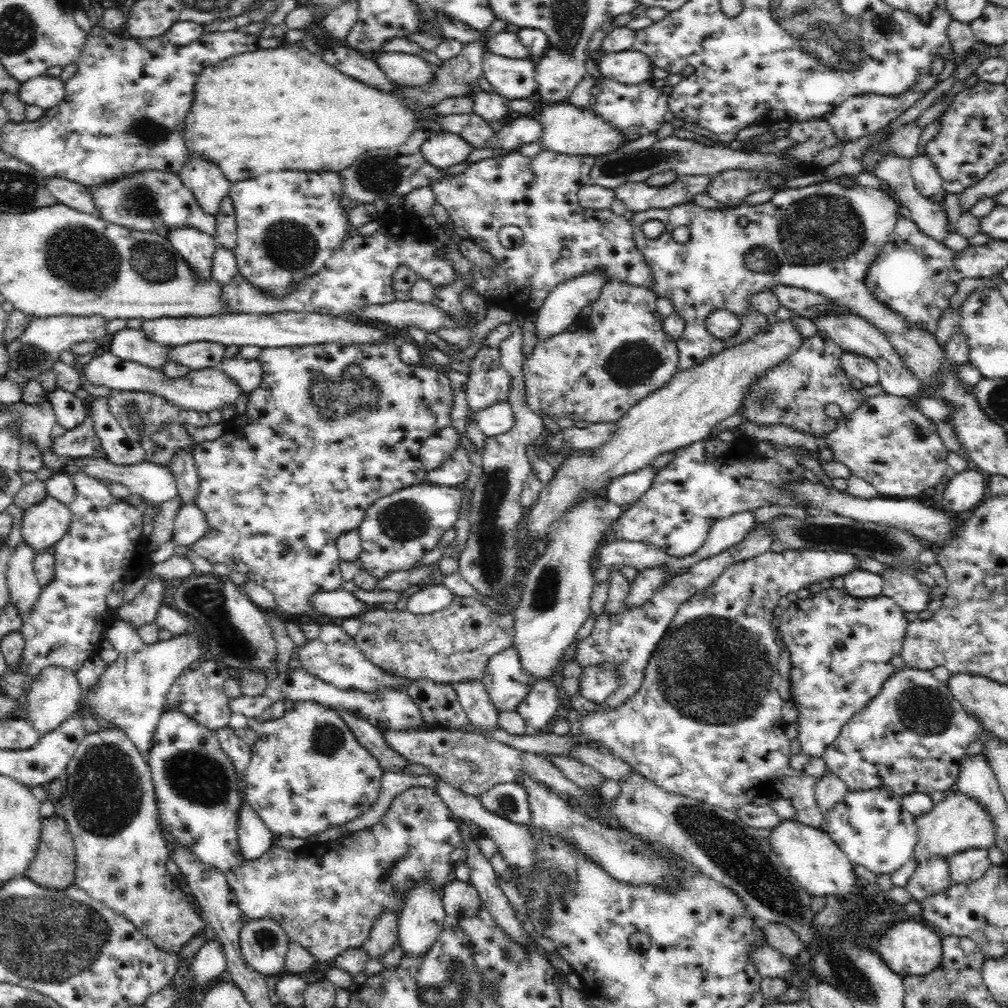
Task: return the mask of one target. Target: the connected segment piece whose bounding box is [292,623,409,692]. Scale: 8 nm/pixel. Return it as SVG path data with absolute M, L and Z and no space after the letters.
M324 624L320 626L320 632L313 640L308 640L302 646L294 646L294 658L298 661L298 669L335 686L346 690L348 688L358 689L364 692L383 689L384 687L399 687L409 681L406 678L390 676L378 667L370 664L362 655L362 652L355 646L354 638L350 637L341 626Z

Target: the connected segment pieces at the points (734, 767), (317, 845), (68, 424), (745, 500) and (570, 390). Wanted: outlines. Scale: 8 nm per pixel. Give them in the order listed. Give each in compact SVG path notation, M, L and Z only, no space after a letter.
M768 549L758 556L729 564L720 572L714 584L694 592L694 596L678 606L670 626L646 663L640 688L608 712L581 716L575 722L574 733L569 736L548 732L510 736L501 727L492 728L489 732L470 721L459 730L547 758L568 756L576 744L596 741L666 792L695 798L731 813L751 804L754 796L778 792L780 798L790 802L794 820L818 829L823 812L816 802L815 779L804 774L803 770L792 770L788 766L792 745L784 733L786 724L781 722L784 700L778 691L782 684L782 675L778 671L778 658L782 650L775 642L771 622L774 608L781 597L808 588L814 582L820 583L825 578L832 580L838 574L844 576L855 568L856 561L856 556L845 552L808 549L775 552Z
M424 786L408 788L399 792L392 802L388 805L388 809L384 812L379 822L366 827L364 829L356 830L348 833L343 837L338 837L335 840L329 840L326 842L309 842L308 845L304 845L302 848L297 849L295 852L288 851L279 847L271 846L270 850L266 852L261 858L256 860L247 860L247 862L238 869L230 870L226 874L228 884L234 893L235 899L239 904L242 913L252 918L252 920L270 919L273 920L289 938L290 943L301 946L304 950L307 950L317 962L332 962L335 956L338 956L341 952L348 950L348 948L361 948L361 946L368 940L370 936L370 930L378 916L384 914L384 912L391 912L398 915L406 898L418 884L422 884L424 880L429 880L427 884L431 886L433 892L443 892L444 887L449 884L449 881L453 879L454 863L450 860L450 854L456 847L461 846L461 836L459 833L458 825L454 822L452 812L441 801L438 793L433 788Z
M56 388L47 393L46 400L55 414L55 422L66 430L72 430L83 423L86 410L80 399L71 397L69 392Z
M714 435L697 440L688 446L677 448L672 451L670 462L667 462L660 470L655 472L648 490L642 495L632 508L622 512L622 514L611 524L609 539L618 542L638 542L646 546L655 546L666 556L672 558L686 558L692 556L696 550L702 548L706 542L712 524L716 520L726 520L738 512L746 510L756 510L765 505L776 505L780 508L804 508L808 507L806 501L800 501L792 495L792 484L802 484L806 482L804 470L804 458L814 458L818 461L824 474L830 477L843 478L848 480L852 476L852 471L840 461L827 462L820 458L819 451L812 452L806 447L792 447L780 443L762 440L758 438L748 438L737 436L733 440L724 441Z
M618 281L604 283L604 286L600 288L598 296L590 303L590 314L576 323L575 331L562 331L562 334L536 344L531 357L527 361L524 360L524 368L522 368L525 372L524 390L526 390L526 399L528 399L530 409L534 409L536 414L540 414L540 411L543 410L543 412L549 414L555 420L559 418L570 418L570 420L582 420L582 422L588 422L588 424L596 424L602 421L616 422L622 418L630 408L638 404L639 400L642 400L646 395L667 385L672 379L672 376L678 371L680 351L676 344L677 340L664 331L665 317L656 309L656 299L656 293L651 290L646 290L646 288L642 288L641 286L624 284Z

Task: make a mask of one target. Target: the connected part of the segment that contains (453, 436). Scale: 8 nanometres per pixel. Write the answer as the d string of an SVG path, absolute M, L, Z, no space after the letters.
M452 425L437 430L420 443L420 456L427 472L442 466L446 459L452 458L454 450L460 446L460 437Z

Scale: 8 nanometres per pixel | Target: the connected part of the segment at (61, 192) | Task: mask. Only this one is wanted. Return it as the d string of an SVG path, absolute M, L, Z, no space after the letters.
M48 179L46 188L58 203L86 214L96 214L96 203L86 187L63 179Z

